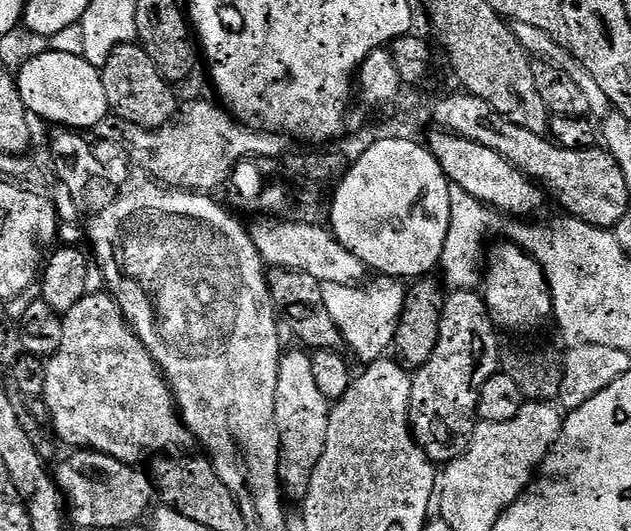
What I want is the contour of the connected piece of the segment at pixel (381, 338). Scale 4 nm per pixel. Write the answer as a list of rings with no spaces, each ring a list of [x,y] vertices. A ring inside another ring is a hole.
[[[378,276],[375,278],[372,278],[370,282],[368,282],[369,288],[371,288],[371,291],[365,291],[361,285],[356,285],[353,287],[350,287],[349,285],[333,285],[332,283],[324,283],[323,284],[323,291],[324,291],[324,301],[325,305],[328,306],[329,313],[332,314],[333,320],[336,321],[341,333],[343,334],[343,341],[344,344],[350,349],[353,354],[356,355],[357,358],[360,359],[360,364],[363,365],[370,365],[375,362],[377,359],[382,359],[384,356],[388,354],[387,348],[390,350],[392,348],[392,345],[395,342],[396,333],[398,331],[398,327],[401,321],[401,317],[395,317],[395,286],[397,286],[400,282],[398,280],[395,280],[391,278],[390,276]],[[367,295],[379,295],[379,319],[367,319]]]

